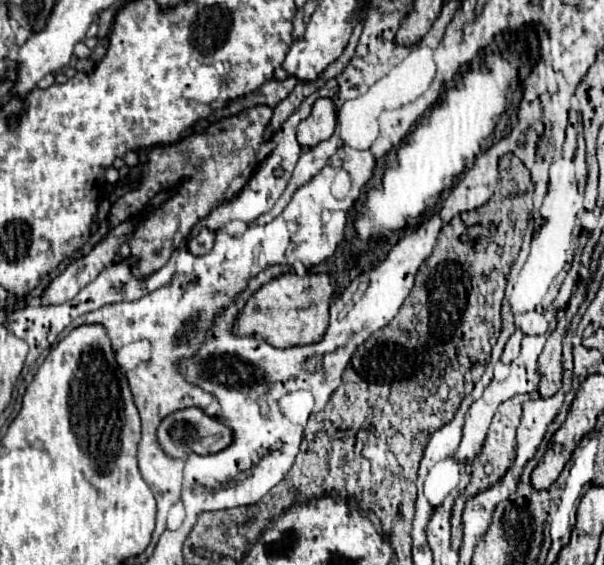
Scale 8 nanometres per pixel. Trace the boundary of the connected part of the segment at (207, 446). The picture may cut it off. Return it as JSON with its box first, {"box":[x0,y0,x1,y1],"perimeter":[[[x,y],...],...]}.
{"box":[157,407,233,457],"perimeter":[[[187,407],[179,409],[171,415],[167,415],[161,425],[157,427],[157,441],[159,447],[169,455],[169,457],[183,457],[187,453],[199,453],[199,455],[209,455],[225,449],[229,441],[233,439],[233,433],[227,425],[215,421],[213,417],[205,415],[203,409],[199,407]]]}

